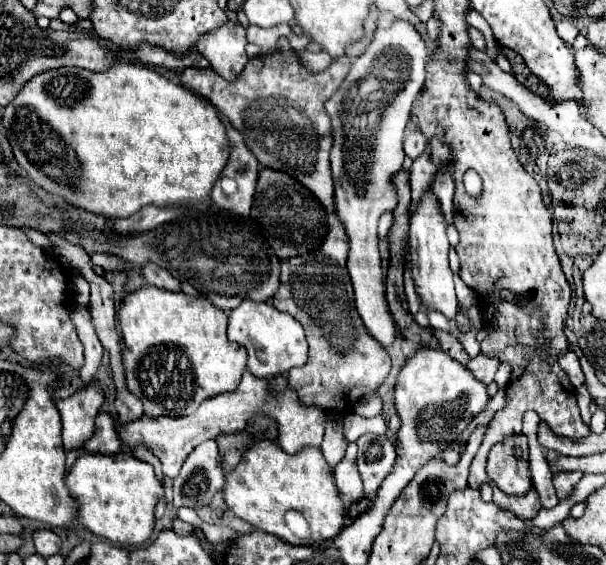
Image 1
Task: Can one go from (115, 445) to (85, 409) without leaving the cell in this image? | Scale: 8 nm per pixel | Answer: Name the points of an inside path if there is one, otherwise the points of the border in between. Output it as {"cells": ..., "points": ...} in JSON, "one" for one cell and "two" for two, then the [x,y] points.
{"cells":"two","points":[[81,452],[84,443],[88,442],[89,438],[93,436],[95,420],[100,413]]}

